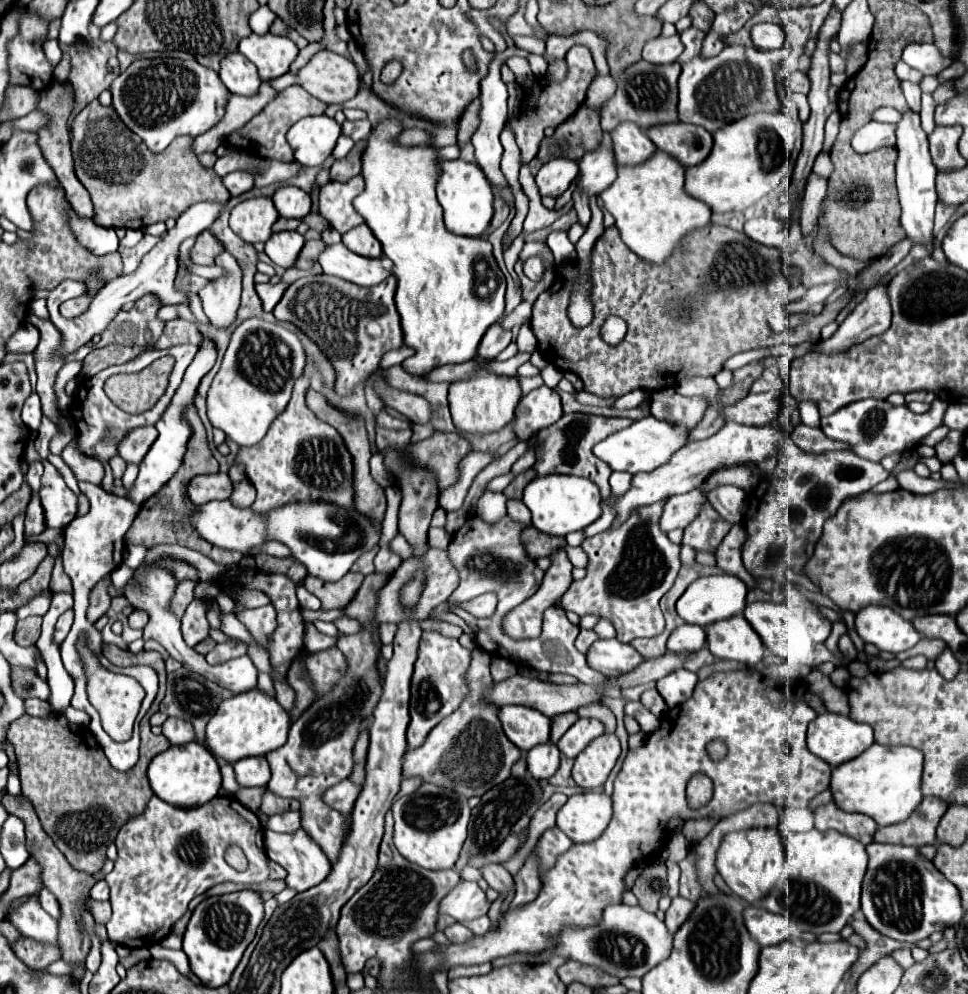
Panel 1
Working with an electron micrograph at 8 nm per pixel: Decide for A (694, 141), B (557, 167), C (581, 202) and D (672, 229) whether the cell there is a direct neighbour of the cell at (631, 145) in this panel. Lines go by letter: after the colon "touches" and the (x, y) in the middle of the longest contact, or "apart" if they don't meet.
A: touches (650, 140)
B: apart
C: touches (613, 150)
D: touches (637, 164)

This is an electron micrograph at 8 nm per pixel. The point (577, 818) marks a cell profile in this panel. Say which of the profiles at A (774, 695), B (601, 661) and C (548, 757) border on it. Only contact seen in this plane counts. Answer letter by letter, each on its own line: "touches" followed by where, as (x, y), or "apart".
A: touches (604, 829)
B: apart
C: apart

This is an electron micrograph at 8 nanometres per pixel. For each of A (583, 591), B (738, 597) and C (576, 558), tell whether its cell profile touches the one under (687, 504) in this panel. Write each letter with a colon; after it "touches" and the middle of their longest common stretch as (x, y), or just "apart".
A: touches (659, 518)
B: apart
C: apart

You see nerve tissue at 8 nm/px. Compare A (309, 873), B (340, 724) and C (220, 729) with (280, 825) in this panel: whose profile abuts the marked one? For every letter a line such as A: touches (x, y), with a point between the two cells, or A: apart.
A: touches (281, 832)
B: touches (301, 818)
C: apart

